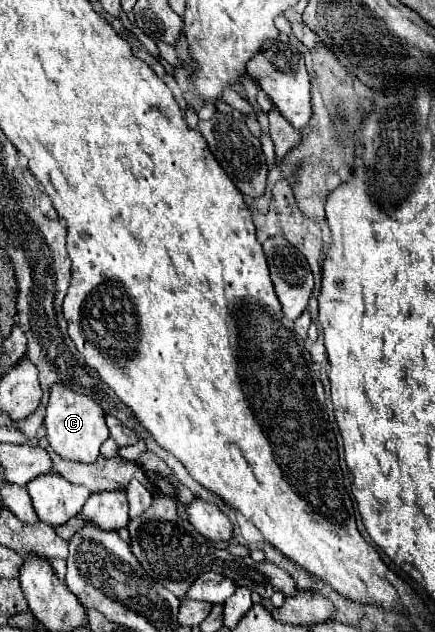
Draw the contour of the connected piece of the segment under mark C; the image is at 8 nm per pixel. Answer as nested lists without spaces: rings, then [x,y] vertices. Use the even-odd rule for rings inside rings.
[[[54,385],[50,389],[44,427],[46,427],[46,439],[52,451],[56,451],[66,461],[76,461],[84,465],[90,465],[98,459],[100,445],[108,439],[108,427],[104,423],[104,413],[100,405],[86,395],[66,389],[64,385]]]

